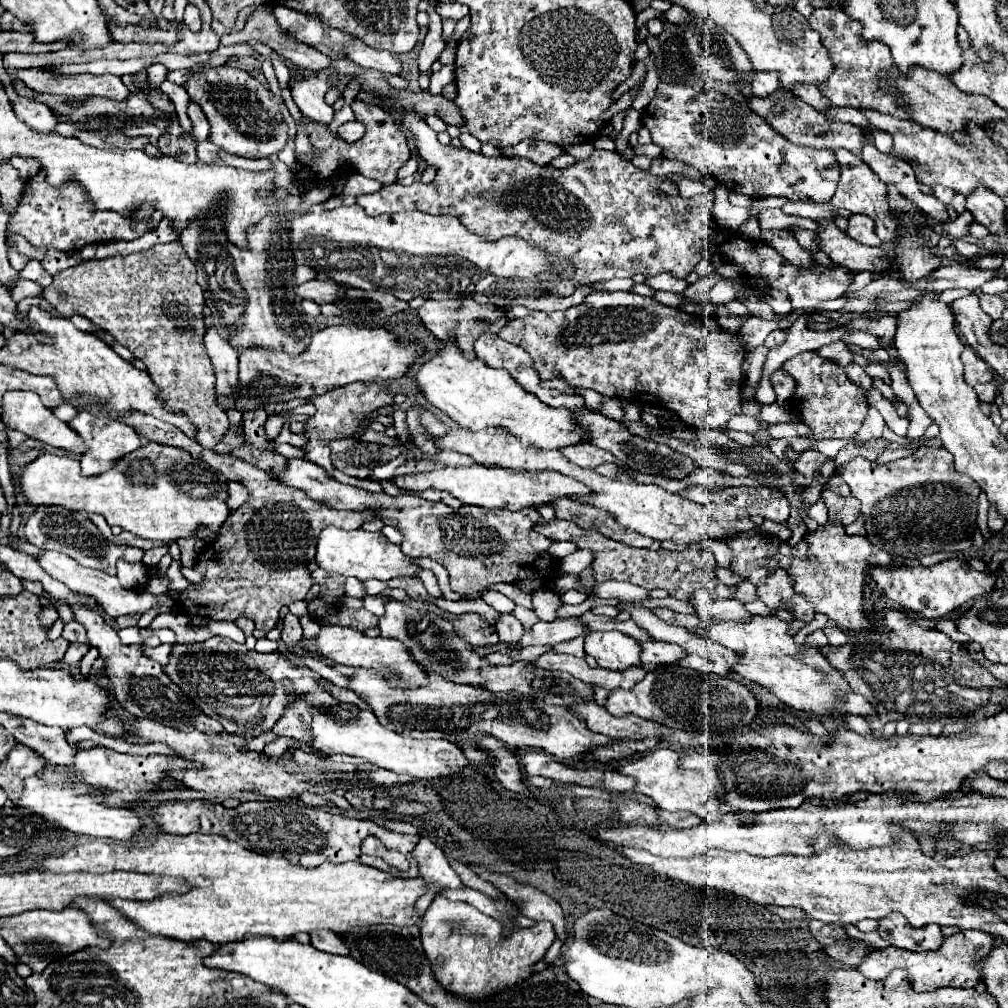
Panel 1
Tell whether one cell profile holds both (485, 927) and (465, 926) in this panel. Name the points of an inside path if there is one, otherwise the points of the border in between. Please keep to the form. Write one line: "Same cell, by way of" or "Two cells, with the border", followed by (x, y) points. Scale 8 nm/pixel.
Same cell, by way of (476, 923)

